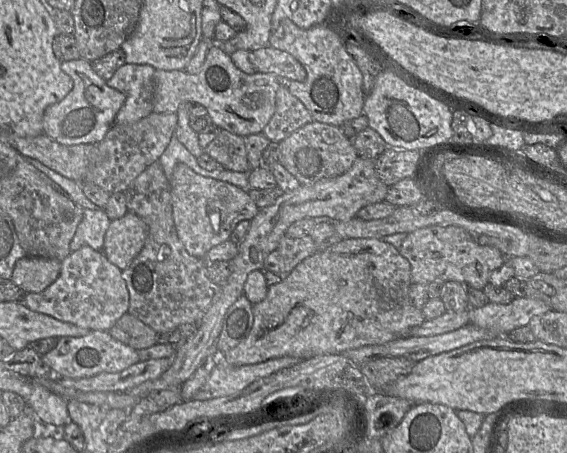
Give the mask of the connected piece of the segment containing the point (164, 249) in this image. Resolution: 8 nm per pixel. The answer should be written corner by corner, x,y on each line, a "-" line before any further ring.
159,161
139,174
124,194
128,211
139,216
148,226
143,248
122,271
129,292
128,313
158,334
181,324
198,324
220,286
209,279
204,260
191,256
178,237
173,220
170,181

